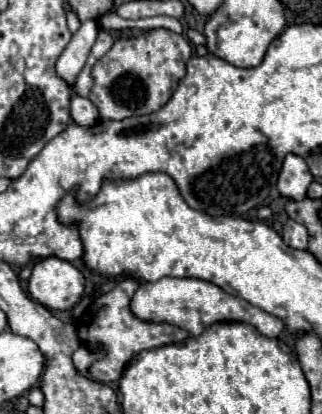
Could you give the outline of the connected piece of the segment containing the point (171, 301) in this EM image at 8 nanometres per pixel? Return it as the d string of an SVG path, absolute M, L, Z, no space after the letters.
M162 278L156 282L142 282L132 298L132 312L140 320L148 322L168 322L188 330L192 336L198 336L214 322L246 322L252 324L260 334L268 338L278 338L284 330L284 322L246 300L224 292L220 286L198 280L198 278Z

